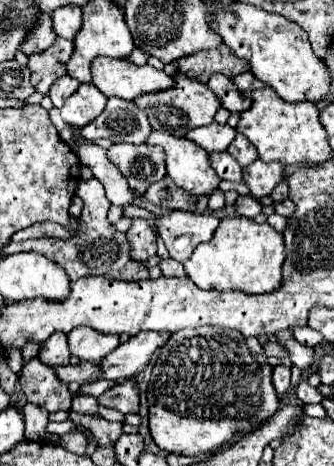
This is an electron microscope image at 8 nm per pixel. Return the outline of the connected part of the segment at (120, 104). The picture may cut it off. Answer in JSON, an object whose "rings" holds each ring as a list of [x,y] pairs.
{"rings":[[[113,97],[107,101],[103,113],[81,129],[81,137],[89,141],[103,137],[115,143],[145,143],[151,131],[153,129],[141,107],[137,107],[133,101]]]}

